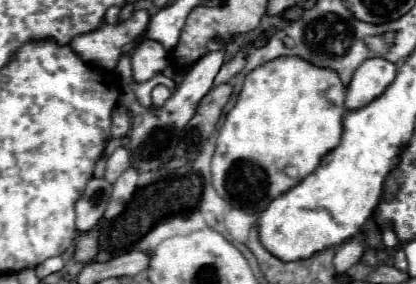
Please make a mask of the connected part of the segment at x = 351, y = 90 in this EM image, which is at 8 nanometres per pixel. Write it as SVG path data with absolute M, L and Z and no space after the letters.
M369 58L365 60L353 74L353 80L347 86L345 108L357 110L373 102L383 90L393 82L397 74L397 66L385 58Z

